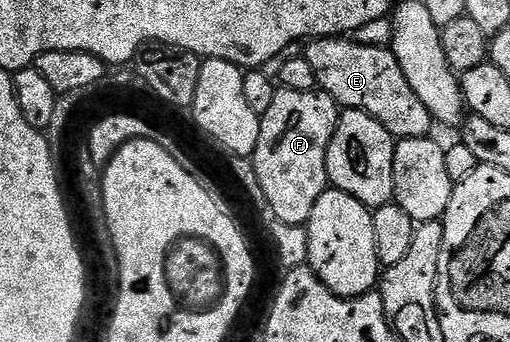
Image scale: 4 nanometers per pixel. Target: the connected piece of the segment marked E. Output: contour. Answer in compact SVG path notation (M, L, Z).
M344 36L312 40L307 46L308 51L303 51L302 57L314 68L317 87L329 94L337 106L374 116L397 140L426 138L433 133L434 120L426 104L410 88L410 80L406 80L406 72L402 72L402 64L398 64L391 49L358 44Z

